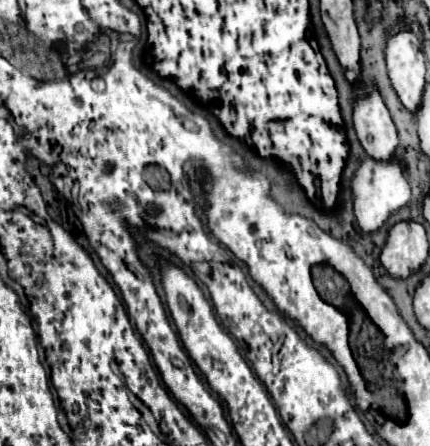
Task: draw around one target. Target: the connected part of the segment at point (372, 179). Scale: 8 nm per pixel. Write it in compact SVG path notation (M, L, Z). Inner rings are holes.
M371 157L363 159L361 165L357 167L351 181L351 191L353 191L355 219L365 233L377 231L393 211L405 207L411 199L411 189L405 171L399 167L399 163L379 163Z

